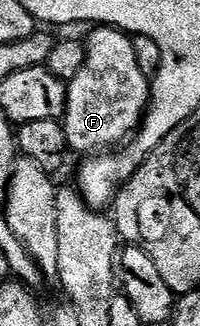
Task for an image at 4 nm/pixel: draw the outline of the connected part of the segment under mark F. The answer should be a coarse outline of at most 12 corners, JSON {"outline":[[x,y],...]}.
{"outline":[[100,25],[67,83],[68,147],[95,156],[142,126],[151,82]]}

